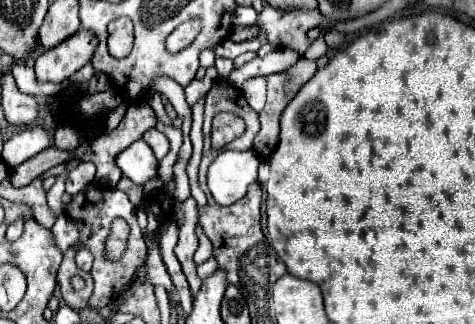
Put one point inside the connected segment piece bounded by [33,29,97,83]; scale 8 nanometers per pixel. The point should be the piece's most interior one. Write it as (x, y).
(56, 65)

